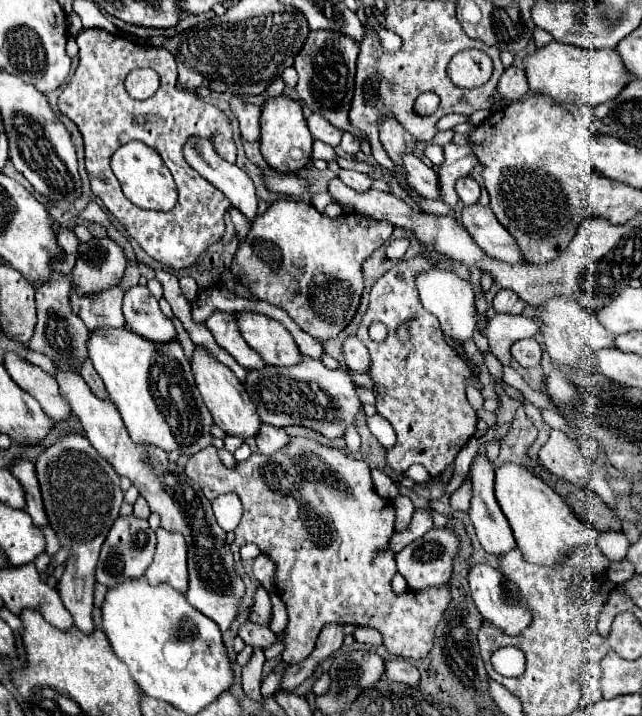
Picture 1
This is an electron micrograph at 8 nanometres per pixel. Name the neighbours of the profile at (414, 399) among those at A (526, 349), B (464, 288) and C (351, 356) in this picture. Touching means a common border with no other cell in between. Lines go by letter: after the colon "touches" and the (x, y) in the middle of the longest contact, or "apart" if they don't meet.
A: apart
B: touches (424, 306)
C: touches (368, 350)

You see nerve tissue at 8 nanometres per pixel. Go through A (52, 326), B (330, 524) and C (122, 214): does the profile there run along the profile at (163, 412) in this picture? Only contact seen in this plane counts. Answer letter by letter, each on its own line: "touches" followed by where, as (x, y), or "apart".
A: touches (86, 346)
B: touches (201, 450)
C: apart

